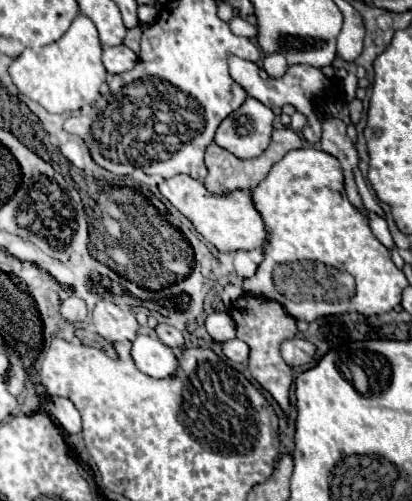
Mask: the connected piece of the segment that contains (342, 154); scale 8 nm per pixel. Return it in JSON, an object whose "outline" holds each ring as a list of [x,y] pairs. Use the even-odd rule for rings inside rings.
{"outline":[[[330,117],[322,123],[322,139],[320,139],[320,147],[330,153],[332,157],[338,159],[342,171],[344,171],[344,181],[346,181],[346,195],[350,199],[350,203],[364,213],[364,205],[360,201],[360,195],[356,191],[356,185],[354,185],[354,175],[352,175],[352,169],[358,167],[358,151],[354,147],[354,143],[350,141],[350,137],[346,135],[346,125],[336,119],[336,117]]]}

